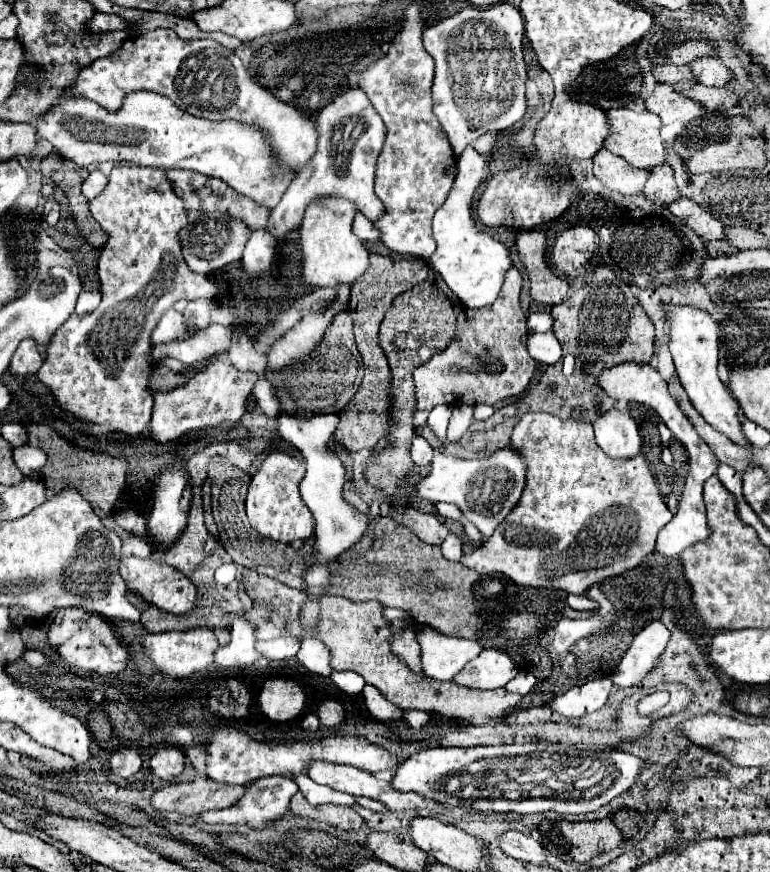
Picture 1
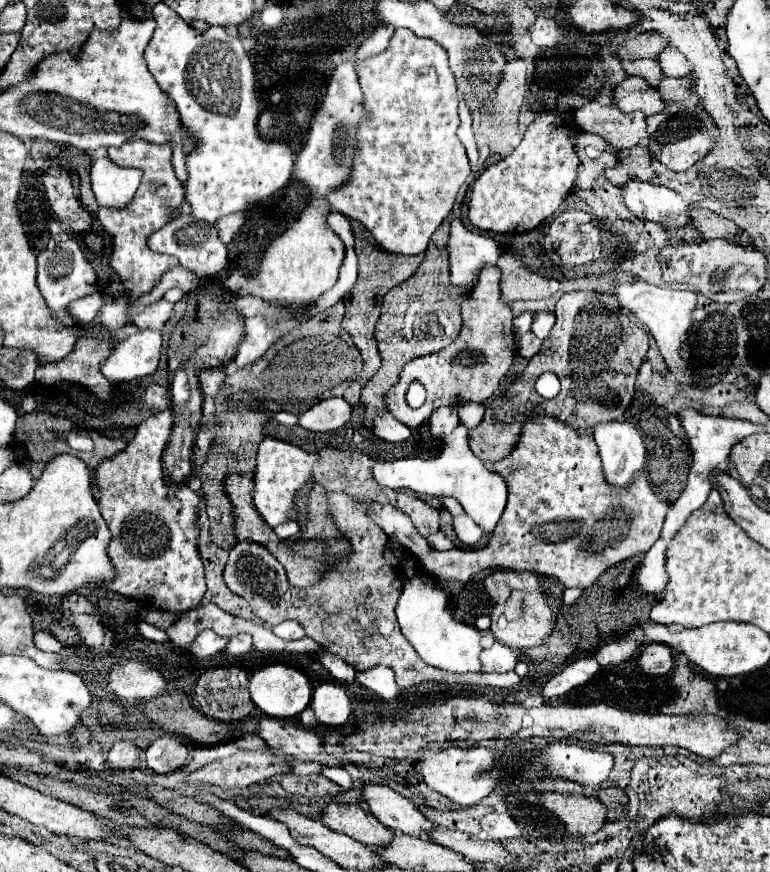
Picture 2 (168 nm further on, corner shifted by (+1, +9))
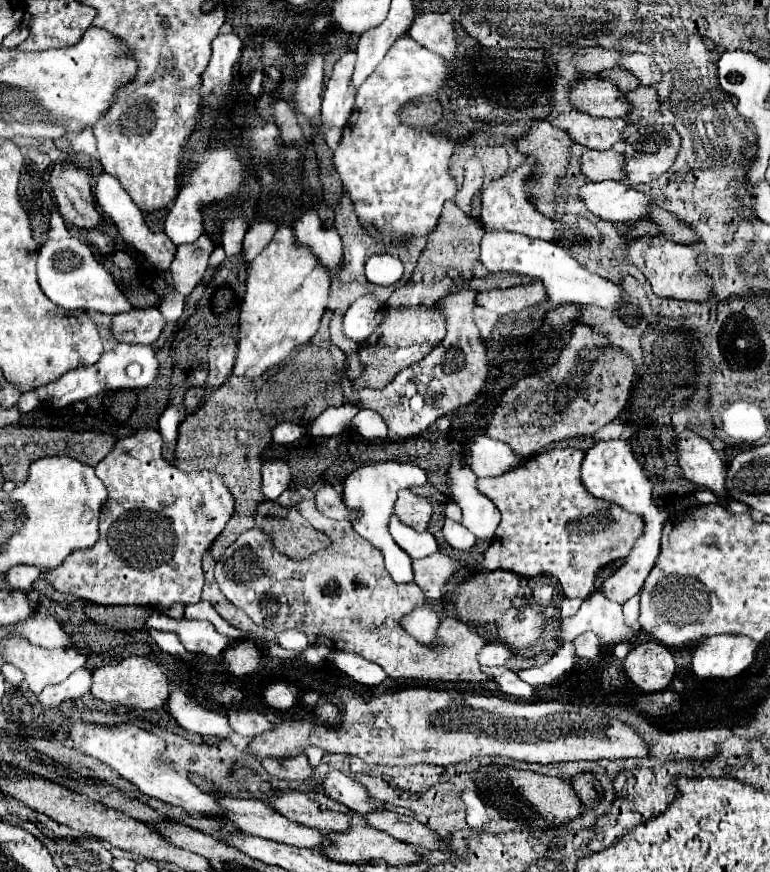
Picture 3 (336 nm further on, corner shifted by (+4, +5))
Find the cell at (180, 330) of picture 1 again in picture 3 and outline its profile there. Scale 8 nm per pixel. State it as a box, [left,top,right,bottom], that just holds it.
[112,308,166,344]

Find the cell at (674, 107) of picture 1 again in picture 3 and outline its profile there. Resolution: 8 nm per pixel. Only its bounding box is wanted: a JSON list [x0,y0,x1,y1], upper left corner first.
[570,76,630,118]

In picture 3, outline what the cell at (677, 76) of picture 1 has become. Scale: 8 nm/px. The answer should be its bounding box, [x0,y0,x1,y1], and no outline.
[598,68,640,92]

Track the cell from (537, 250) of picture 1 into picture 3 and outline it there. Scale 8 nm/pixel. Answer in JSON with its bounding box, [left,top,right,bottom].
[476,280,546,316]

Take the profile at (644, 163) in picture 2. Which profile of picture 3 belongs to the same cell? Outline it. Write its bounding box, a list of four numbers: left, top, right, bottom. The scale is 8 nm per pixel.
[580,150,622,182]

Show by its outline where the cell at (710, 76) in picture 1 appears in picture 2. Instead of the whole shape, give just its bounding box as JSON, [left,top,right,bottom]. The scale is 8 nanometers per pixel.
[659,48,693,78]

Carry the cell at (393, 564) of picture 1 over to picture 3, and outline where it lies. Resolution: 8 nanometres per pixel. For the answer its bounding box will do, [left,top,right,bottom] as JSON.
[256,500,330,558]

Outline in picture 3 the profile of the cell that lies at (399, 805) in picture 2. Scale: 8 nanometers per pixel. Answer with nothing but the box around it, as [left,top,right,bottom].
[318,770,376,814]

